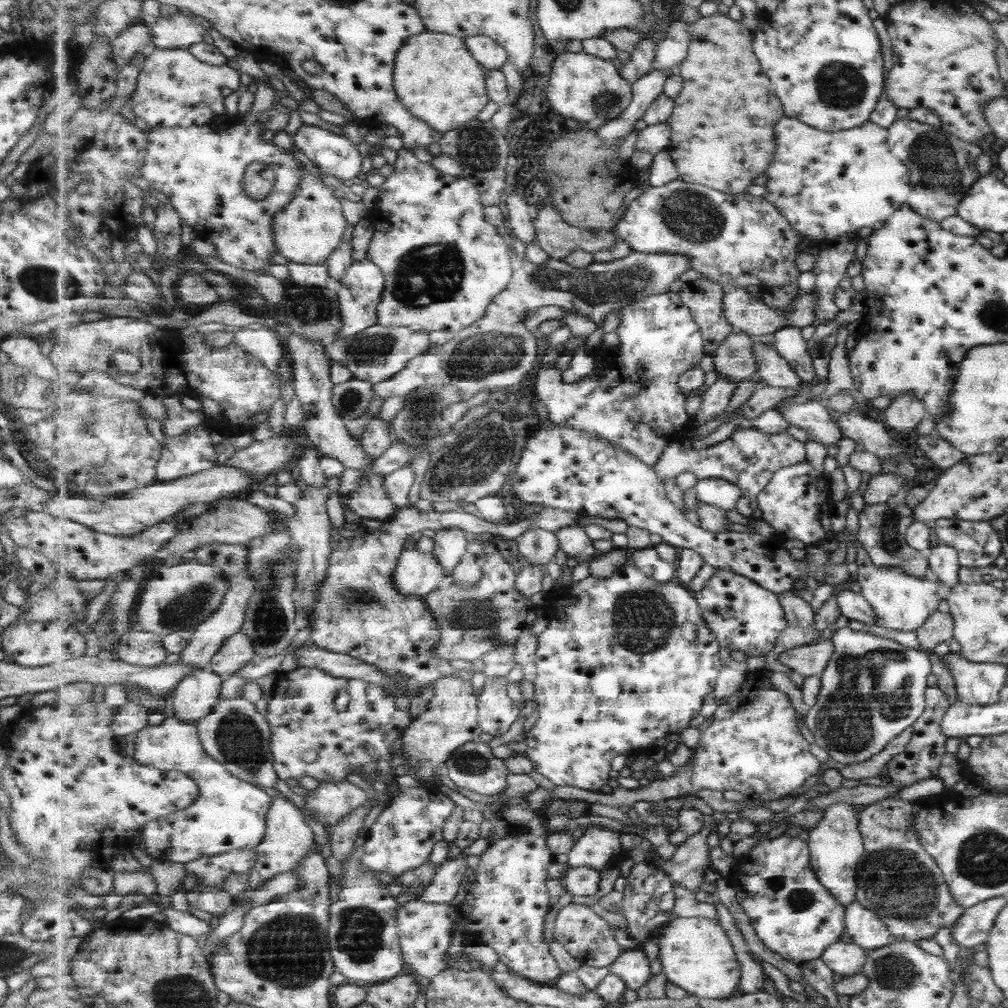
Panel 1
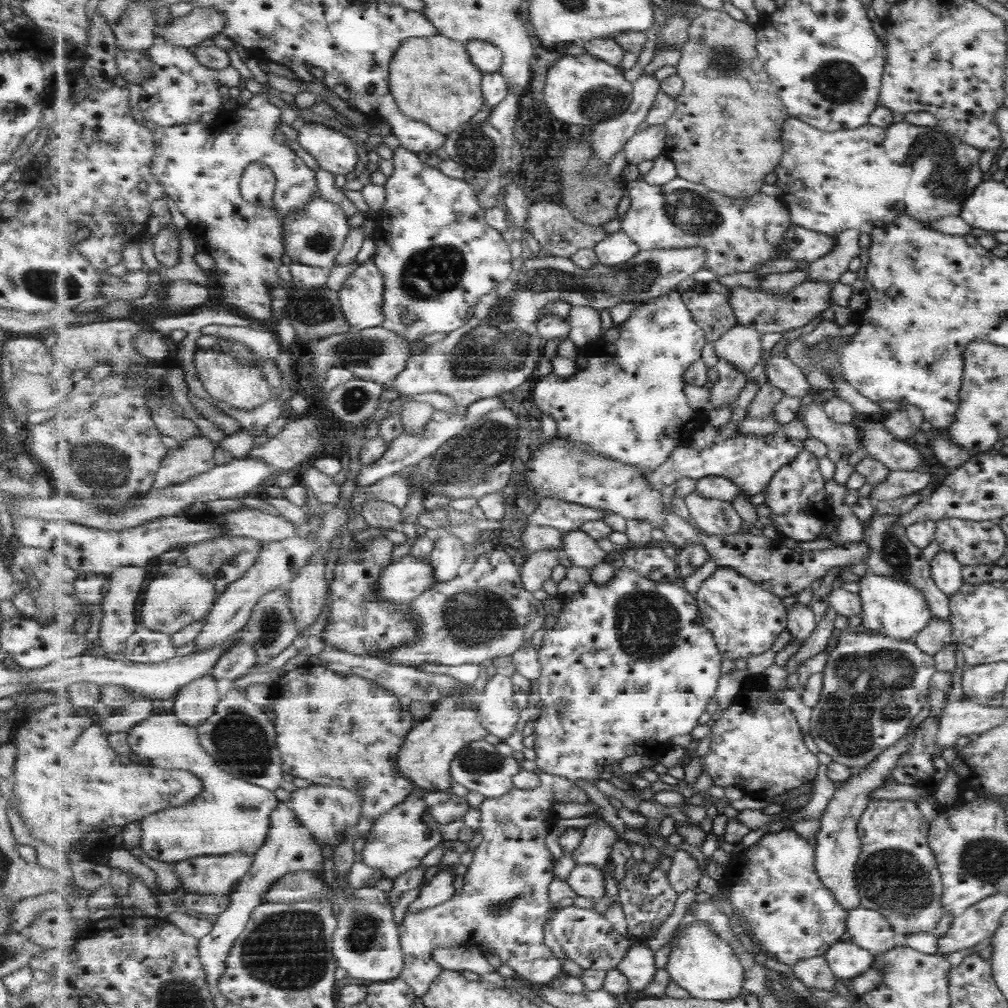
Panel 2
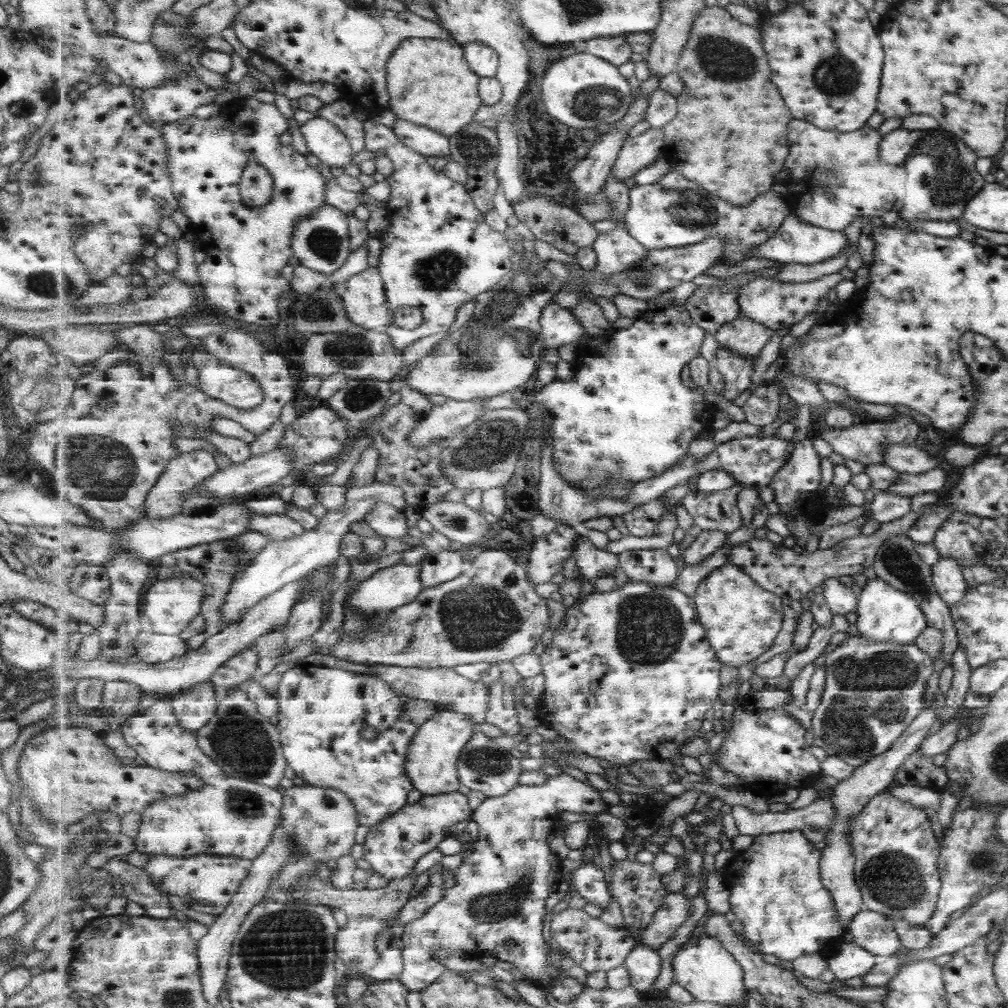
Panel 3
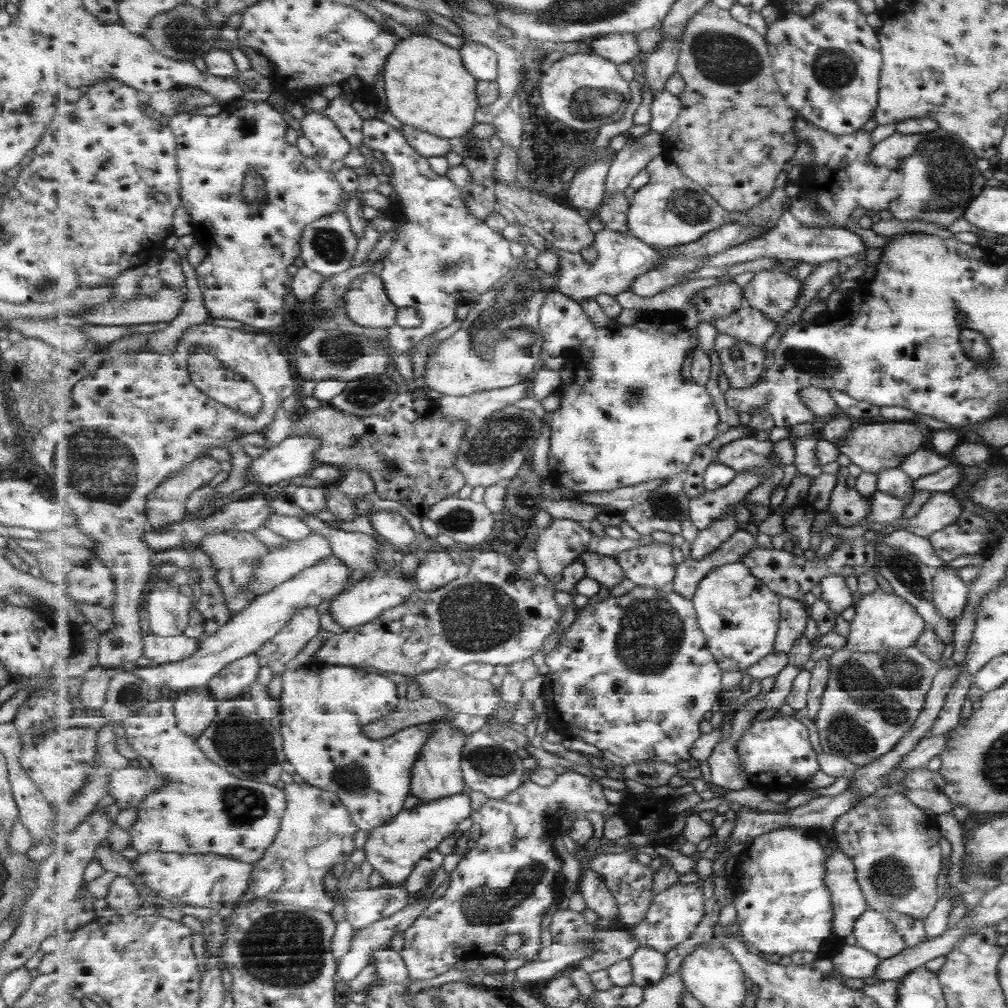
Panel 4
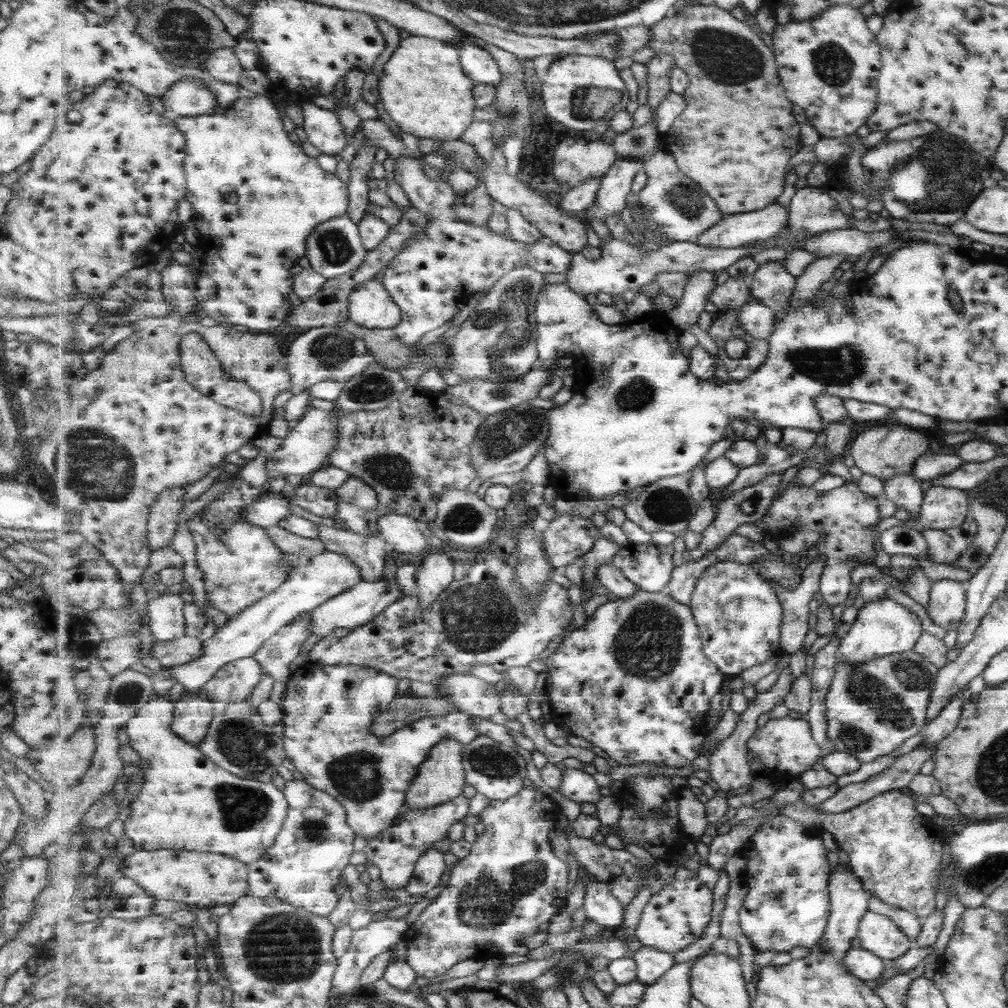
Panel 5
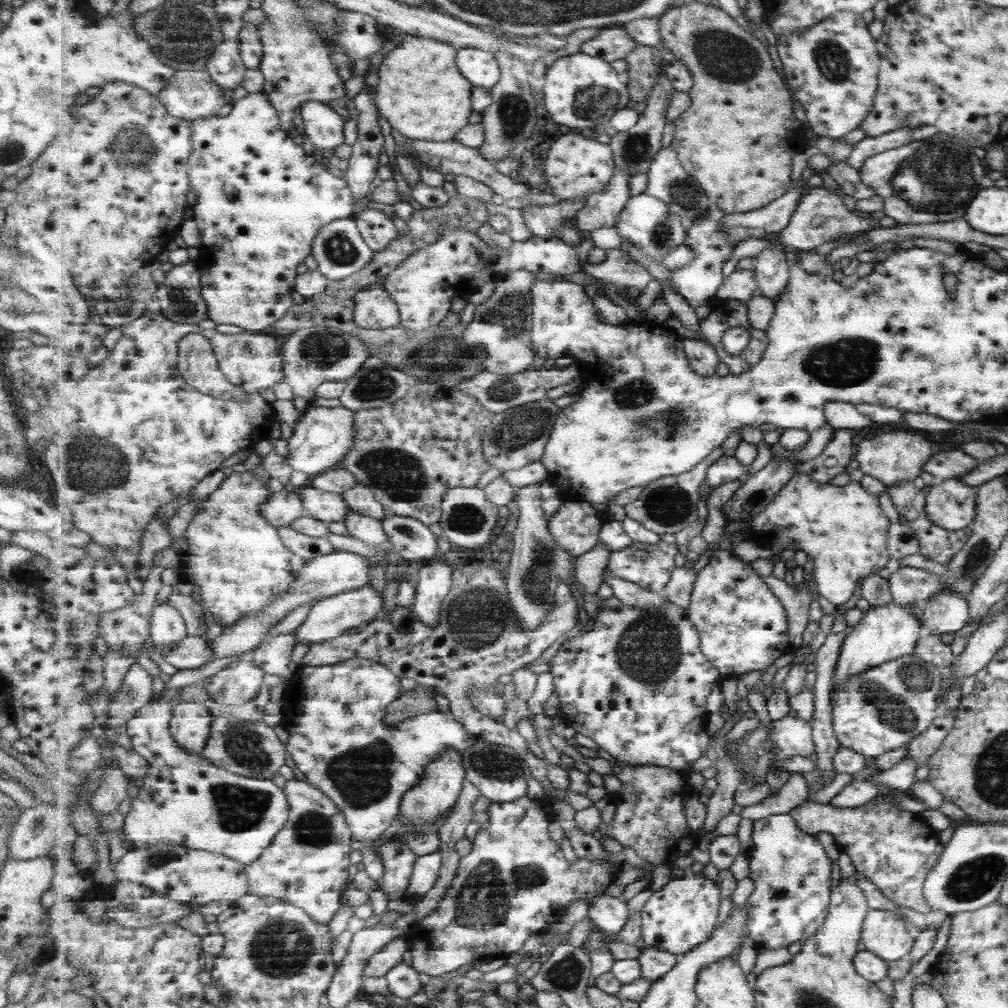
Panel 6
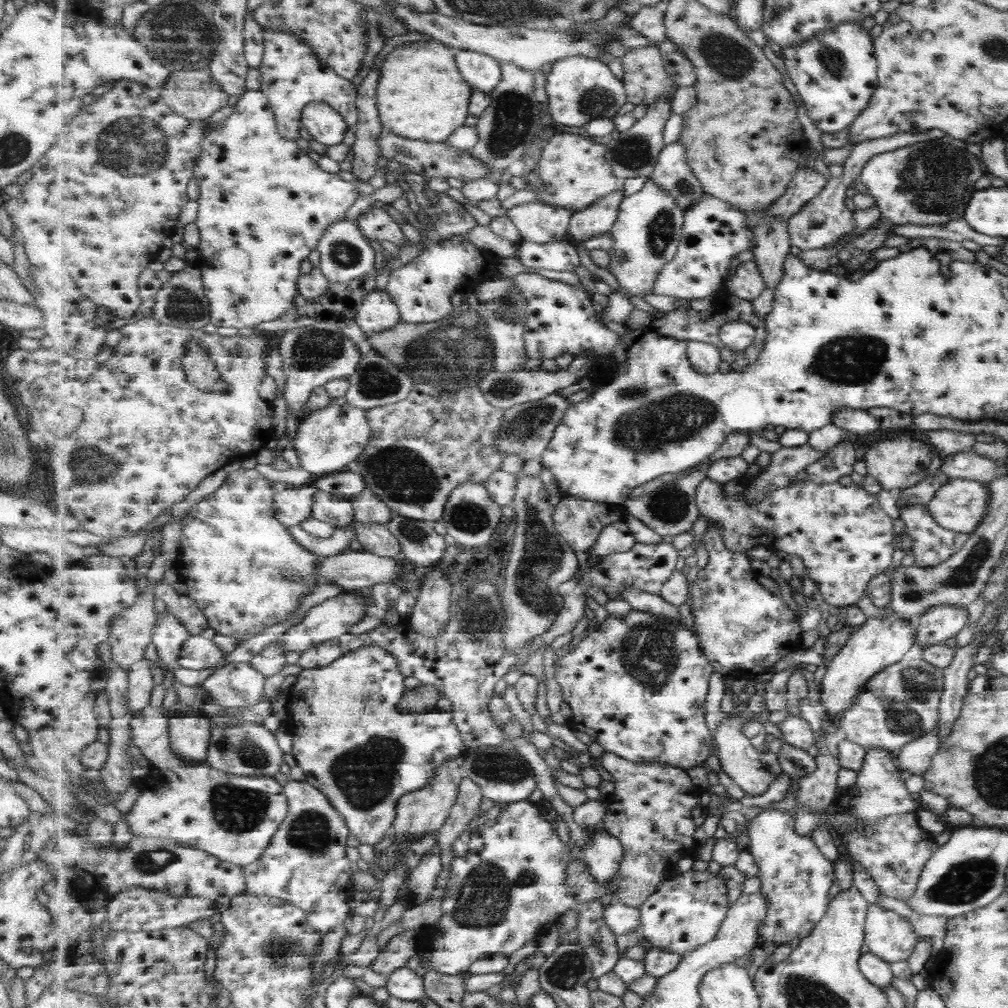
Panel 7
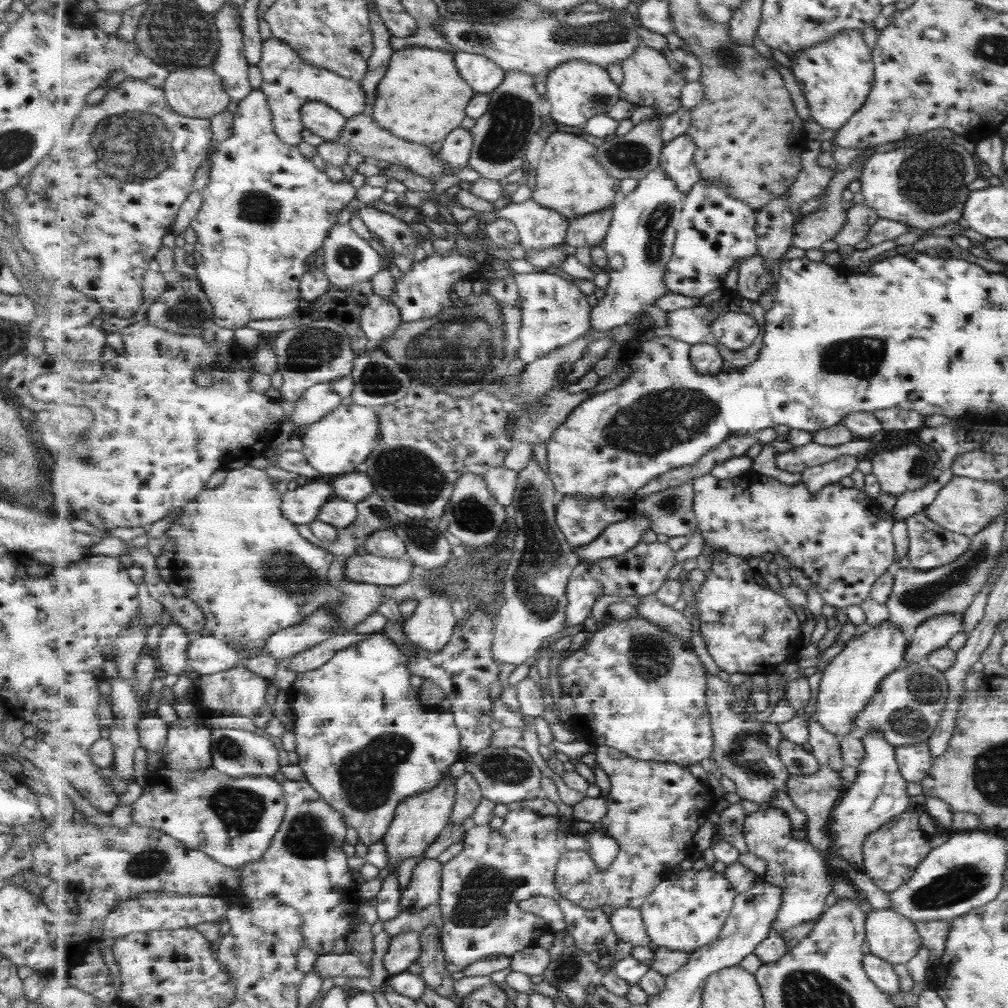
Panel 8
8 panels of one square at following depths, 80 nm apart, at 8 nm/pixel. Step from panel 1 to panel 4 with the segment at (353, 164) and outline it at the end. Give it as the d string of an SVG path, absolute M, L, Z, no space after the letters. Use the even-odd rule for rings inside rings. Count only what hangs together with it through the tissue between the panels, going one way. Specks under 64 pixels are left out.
M309 112L300 120L303 135L317 149L319 157L327 163L342 160L352 147L335 122L323 112Z

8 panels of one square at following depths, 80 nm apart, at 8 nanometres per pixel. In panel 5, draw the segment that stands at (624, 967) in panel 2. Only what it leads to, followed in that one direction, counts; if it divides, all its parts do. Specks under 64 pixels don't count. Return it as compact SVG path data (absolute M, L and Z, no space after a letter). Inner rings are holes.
M643 945L633 957L638 966L639 982L646 985L655 984L668 970L676 964L674 954Z

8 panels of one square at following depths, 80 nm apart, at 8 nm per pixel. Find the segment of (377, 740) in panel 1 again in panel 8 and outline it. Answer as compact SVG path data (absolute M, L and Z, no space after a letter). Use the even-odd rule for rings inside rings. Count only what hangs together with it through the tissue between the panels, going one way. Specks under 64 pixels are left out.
M377 632L367 635L367 639L345 650L338 650L338 653L326 665L317 670L310 670L306 673L298 673L292 686L287 690L288 698L294 713L294 729L296 737L295 752L299 756L298 766L302 769L304 777L321 794L324 799L335 810L338 810L346 818L346 822L358 833L359 842L366 846L383 841L390 824L394 821L397 808L406 800L416 794L427 793L433 790L439 781L449 772L449 766L464 758L465 748L462 746L462 735L458 723L455 722L455 714L445 713L437 707L426 706L419 701L419 690L411 686L410 658L405 656L401 650L387 637L384 632Z

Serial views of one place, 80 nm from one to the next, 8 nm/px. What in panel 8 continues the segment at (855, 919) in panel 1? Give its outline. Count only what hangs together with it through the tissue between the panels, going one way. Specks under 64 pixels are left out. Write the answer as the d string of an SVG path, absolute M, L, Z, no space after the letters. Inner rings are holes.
M868 909L866 941L869 952L891 964L905 964L921 946L915 925L891 909Z

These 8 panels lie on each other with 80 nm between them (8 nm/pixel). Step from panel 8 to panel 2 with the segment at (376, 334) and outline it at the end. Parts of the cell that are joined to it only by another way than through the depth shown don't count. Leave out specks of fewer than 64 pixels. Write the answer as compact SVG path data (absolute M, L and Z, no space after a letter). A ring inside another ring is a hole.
M372 259L357 267L338 291L343 314L354 330L384 323L384 278Z

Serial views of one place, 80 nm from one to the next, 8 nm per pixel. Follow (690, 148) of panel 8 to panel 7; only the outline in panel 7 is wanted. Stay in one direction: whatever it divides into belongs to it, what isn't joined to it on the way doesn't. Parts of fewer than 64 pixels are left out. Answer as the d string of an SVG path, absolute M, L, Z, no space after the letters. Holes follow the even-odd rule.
M683 144L666 145L660 153L655 170L649 178L660 184L676 198L677 206L687 211L706 194L702 182L687 163L687 147Z

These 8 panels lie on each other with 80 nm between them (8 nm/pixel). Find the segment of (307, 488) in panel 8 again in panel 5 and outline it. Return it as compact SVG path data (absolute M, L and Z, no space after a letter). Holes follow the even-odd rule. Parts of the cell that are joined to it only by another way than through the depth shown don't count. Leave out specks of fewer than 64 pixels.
M267 493L261 499L247 505L240 514L242 520L249 524L267 528L277 525L289 514L289 499L292 496Z

